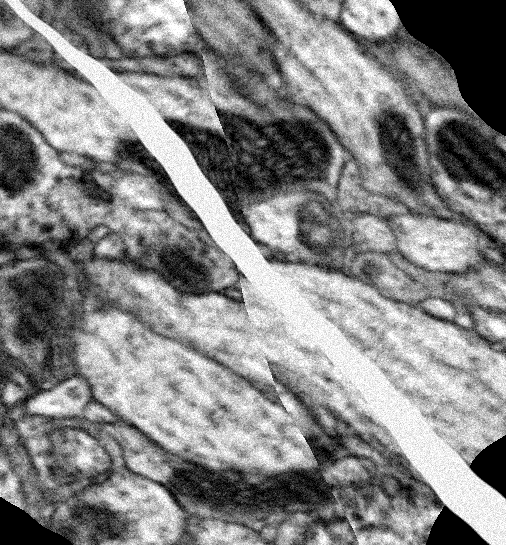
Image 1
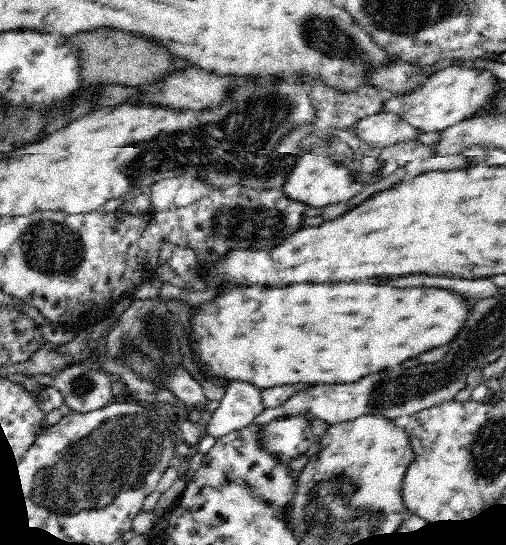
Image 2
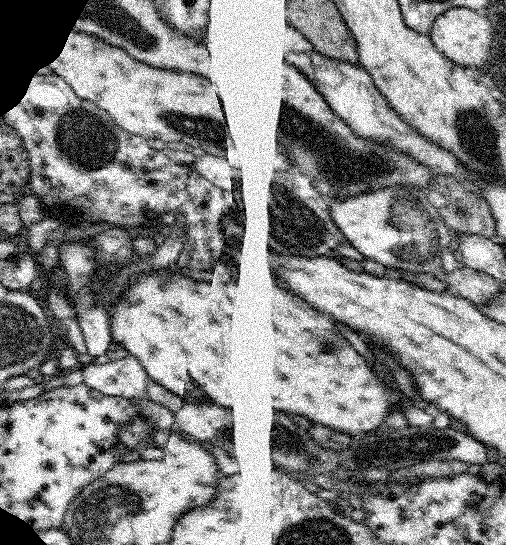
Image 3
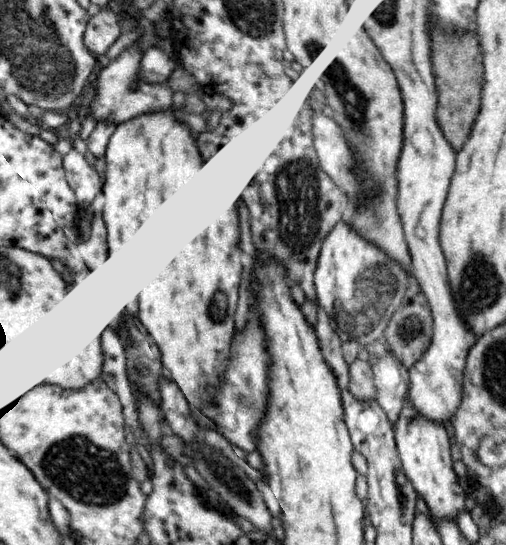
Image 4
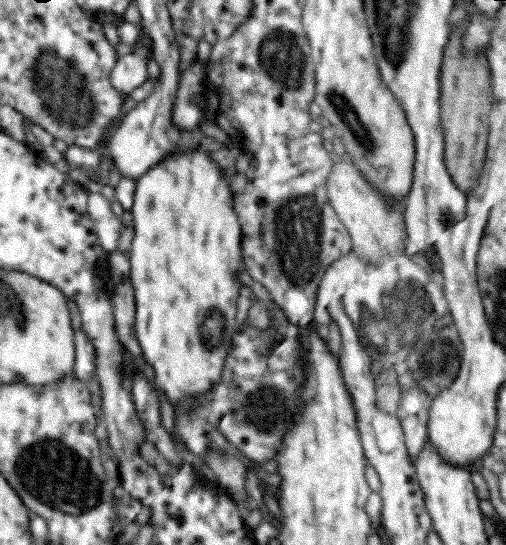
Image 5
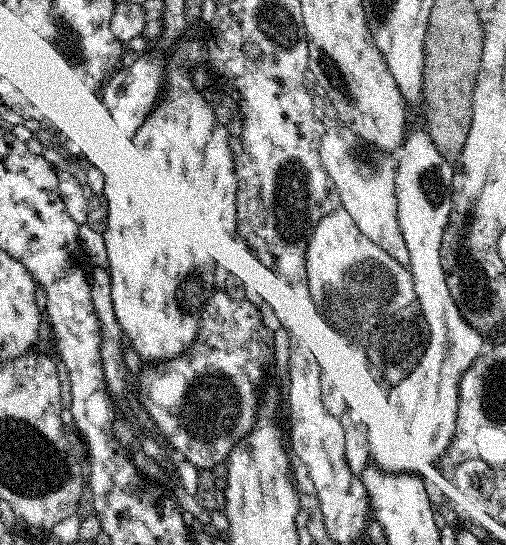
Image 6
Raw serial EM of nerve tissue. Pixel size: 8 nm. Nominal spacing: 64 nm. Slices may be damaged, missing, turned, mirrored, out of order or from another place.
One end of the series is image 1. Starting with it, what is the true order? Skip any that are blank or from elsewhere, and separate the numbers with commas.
1, 2, 3, 4, 5, 6

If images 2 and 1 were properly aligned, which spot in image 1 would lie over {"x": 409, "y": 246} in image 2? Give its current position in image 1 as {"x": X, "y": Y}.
{"x": 289, "y": 340}

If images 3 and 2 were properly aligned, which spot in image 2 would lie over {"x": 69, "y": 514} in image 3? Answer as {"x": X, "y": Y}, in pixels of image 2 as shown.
{"x": 297, "y": 536}

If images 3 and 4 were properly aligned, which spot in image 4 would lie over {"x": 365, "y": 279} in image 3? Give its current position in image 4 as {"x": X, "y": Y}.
{"x": 291, "y": 301}

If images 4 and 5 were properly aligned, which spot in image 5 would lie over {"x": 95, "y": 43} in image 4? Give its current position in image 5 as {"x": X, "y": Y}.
{"x": 122, "y": 83}

